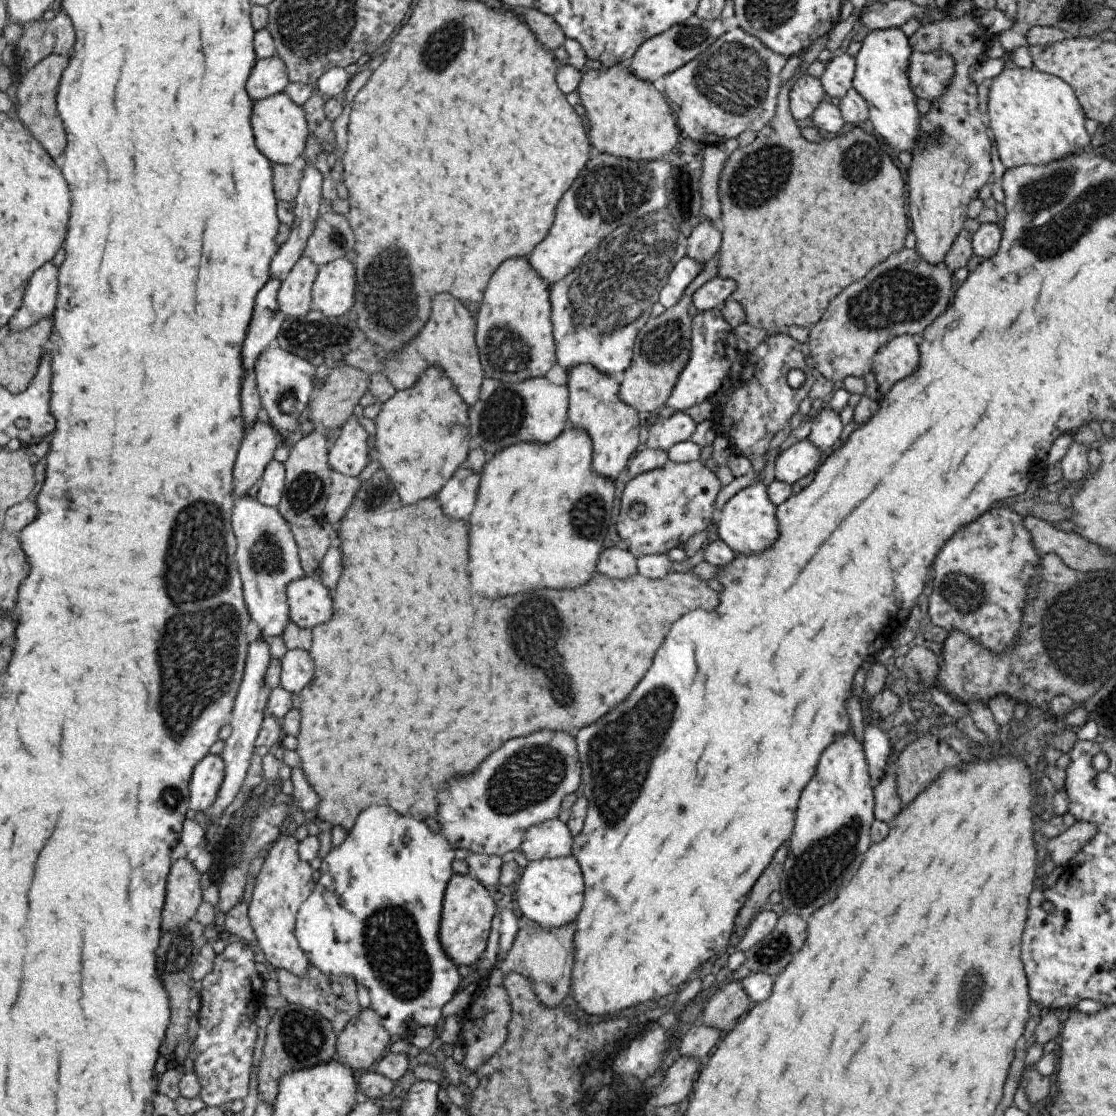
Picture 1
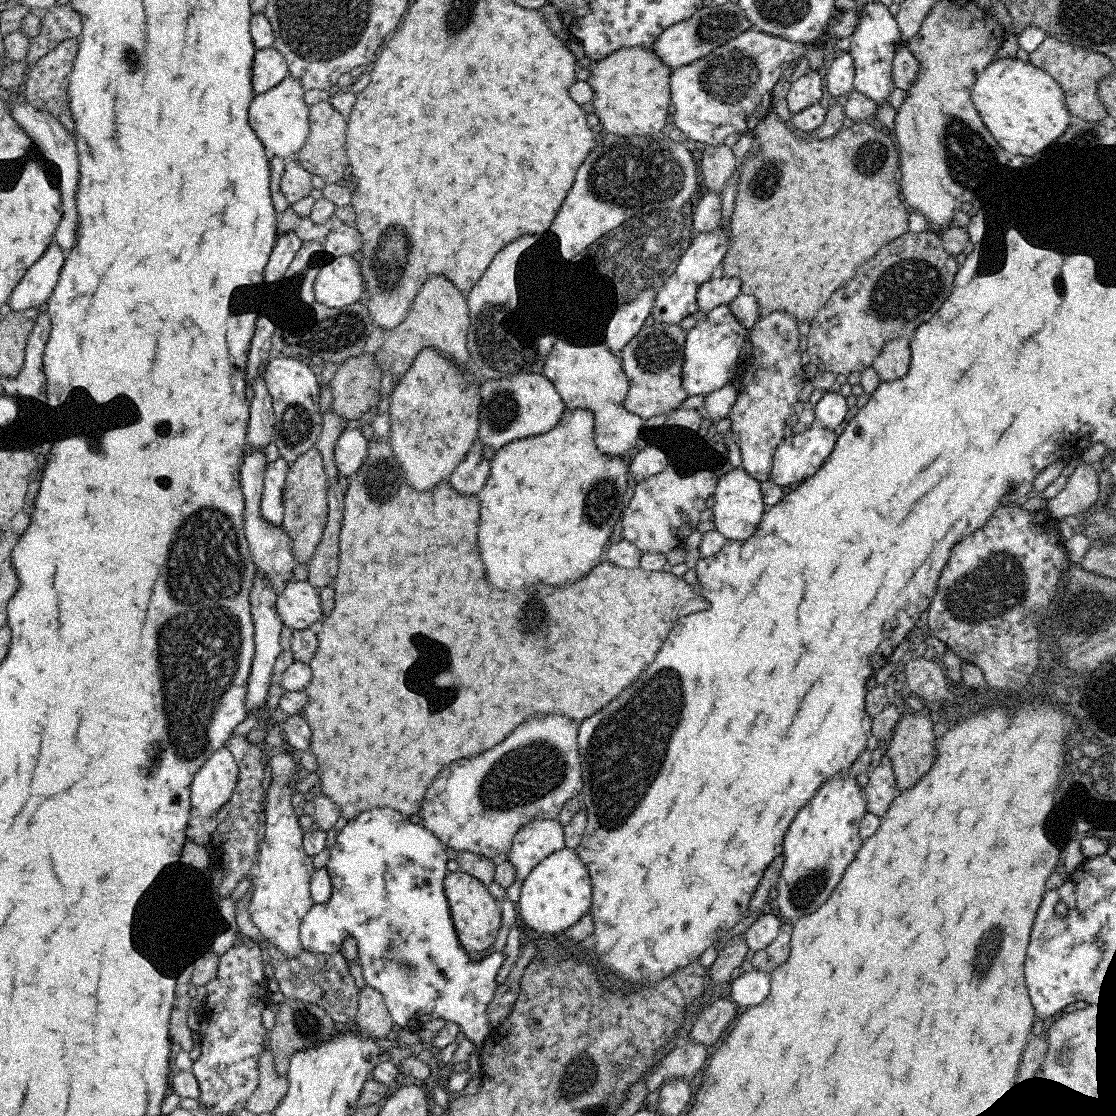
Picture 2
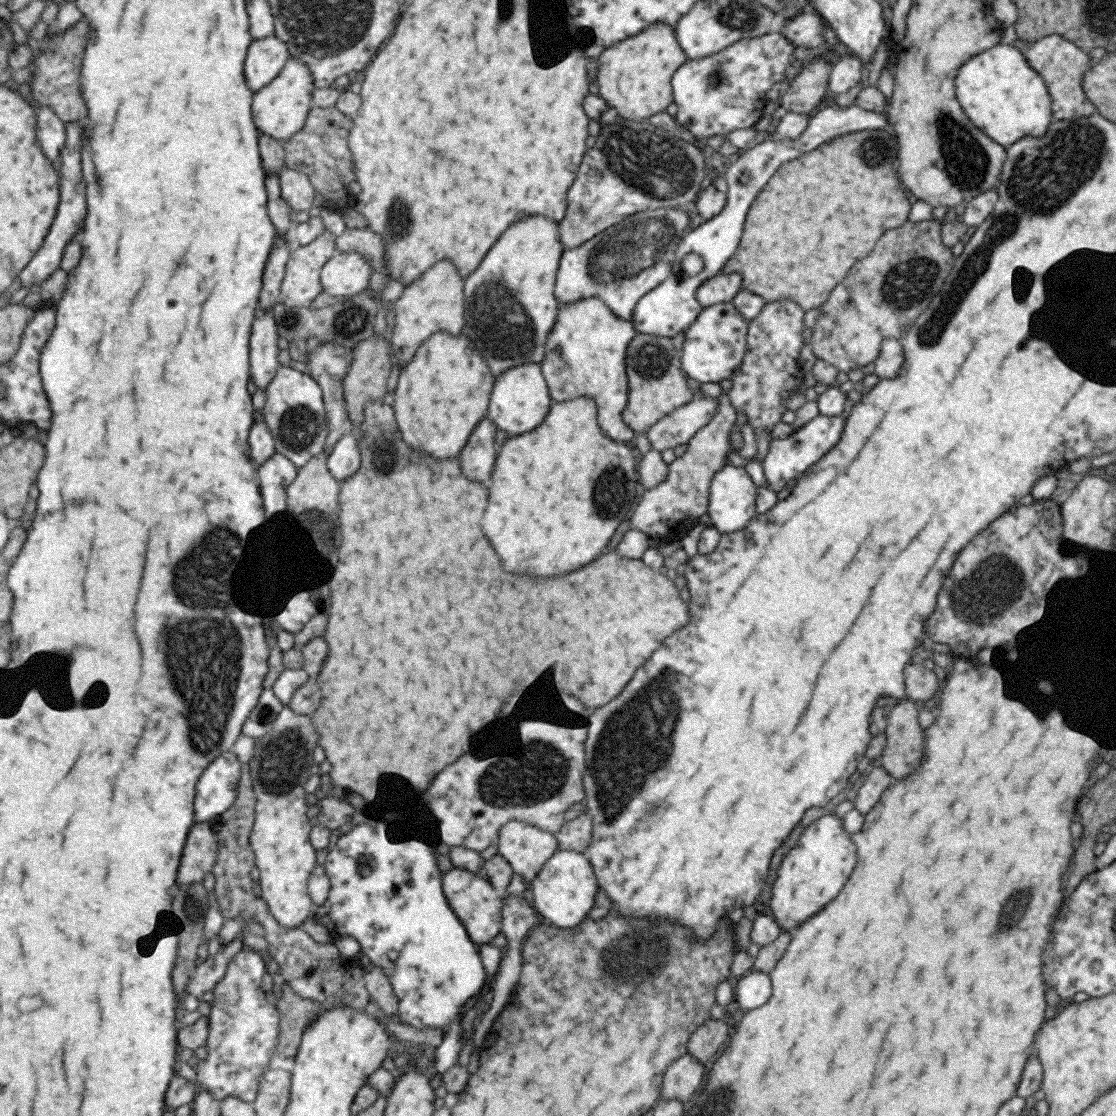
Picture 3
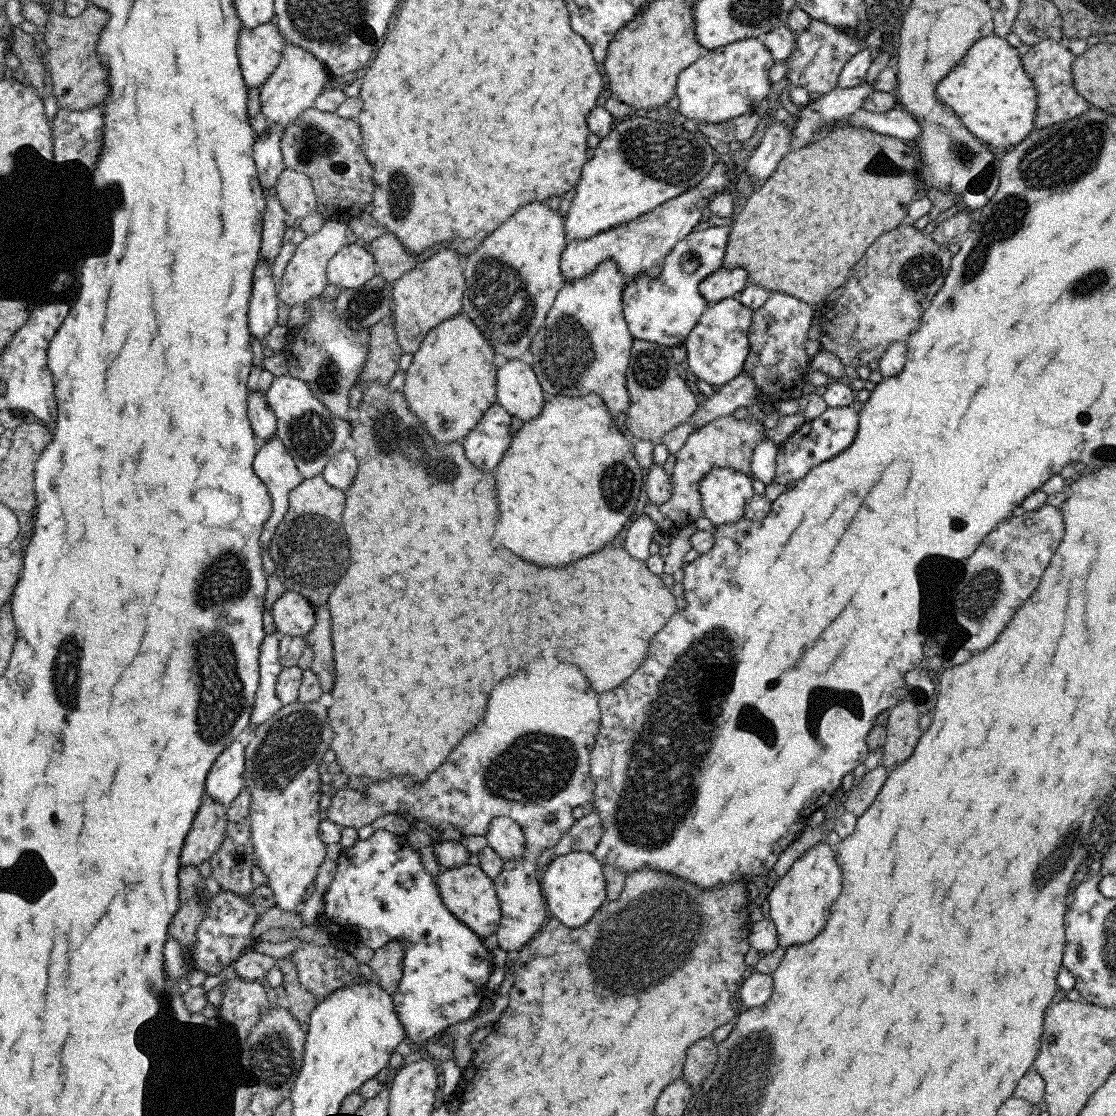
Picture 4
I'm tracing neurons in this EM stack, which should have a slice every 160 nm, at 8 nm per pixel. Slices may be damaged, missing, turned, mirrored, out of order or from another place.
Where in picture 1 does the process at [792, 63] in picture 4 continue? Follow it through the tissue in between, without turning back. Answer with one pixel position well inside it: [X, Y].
[805, 94]

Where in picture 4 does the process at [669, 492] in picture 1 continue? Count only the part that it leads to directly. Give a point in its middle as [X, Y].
[725, 442]

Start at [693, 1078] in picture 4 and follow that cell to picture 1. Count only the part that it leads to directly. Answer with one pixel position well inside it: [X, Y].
[725, 1006]

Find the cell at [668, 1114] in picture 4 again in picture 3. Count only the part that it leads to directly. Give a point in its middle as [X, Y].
[685, 1077]

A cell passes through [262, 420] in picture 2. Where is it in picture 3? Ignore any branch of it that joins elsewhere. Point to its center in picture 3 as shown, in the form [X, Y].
[265, 349]

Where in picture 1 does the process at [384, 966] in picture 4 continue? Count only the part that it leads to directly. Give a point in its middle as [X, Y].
[363, 1043]

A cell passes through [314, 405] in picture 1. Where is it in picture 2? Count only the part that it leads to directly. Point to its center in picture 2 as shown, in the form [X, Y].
[357, 387]

